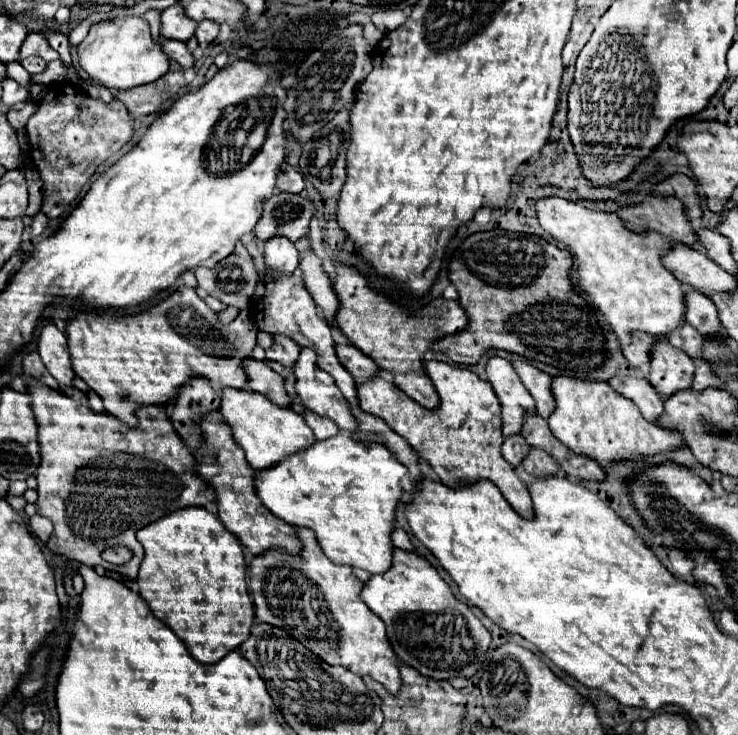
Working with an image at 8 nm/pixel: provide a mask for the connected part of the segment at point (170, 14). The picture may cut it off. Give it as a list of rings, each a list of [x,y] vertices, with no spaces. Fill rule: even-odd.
[[[178,3],[162,11],[162,29],[160,29],[162,37],[186,43],[194,35],[194,29],[196,21],[188,19]]]

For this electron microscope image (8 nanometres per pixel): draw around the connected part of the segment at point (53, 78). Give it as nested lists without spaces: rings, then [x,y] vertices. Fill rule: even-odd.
[[[54,61],[54,63],[48,63],[46,69],[32,77],[36,83],[42,83],[42,85],[50,85],[50,83],[58,83],[58,81],[64,81],[68,75],[68,67],[62,63],[62,61]]]

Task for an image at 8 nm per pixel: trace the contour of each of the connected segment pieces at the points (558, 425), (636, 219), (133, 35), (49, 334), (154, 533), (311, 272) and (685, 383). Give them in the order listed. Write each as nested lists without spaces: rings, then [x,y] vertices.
[[[552,377],[552,397],[556,409],[548,417],[550,431],[574,453],[596,459],[602,467],[626,459],[668,451],[684,445],[676,429],[666,429],[642,417],[638,407],[624,395],[616,393],[606,381],[584,381],[578,377]]]
[[[648,195],[642,203],[626,205],[618,209],[618,217],[630,231],[658,231],[672,241],[684,245],[696,245],[698,239],[690,227],[684,207],[676,197]]]
[[[116,17],[116,21],[94,23],[80,47],[76,47],[76,53],[84,75],[114,93],[132,89],[134,85],[146,85],[168,71],[168,57],[152,41],[150,27],[142,17]]]
[[[44,319],[44,325],[38,337],[38,353],[46,369],[58,383],[64,383],[64,385],[72,383],[74,371],[68,357],[70,353],[66,347],[66,337],[50,319]]]
[[[184,507],[138,529],[136,539],[144,547],[144,559],[136,579],[140,595],[146,599],[154,615],[186,643],[194,659],[200,663],[218,663],[228,651],[236,649],[248,639],[254,623],[254,603],[246,585],[246,561],[242,555],[242,545],[238,537],[222,525],[216,513],[204,507]]]
[[[314,253],[300,255],[300,267],[304,271],[304,283],[310,295],[314,297],[316,305],[322,309],[324,319],[334,325],[334,313],[338,309],[338,297],[332,289],[332,283],[322,267],[322,259],[318,259]]]
[[[656,337],[650,349],[650,373],[648,381],[662,397],[670,397],[674,391],[690,389],[694,375],[694,361],[684,351],[672,347],[666,337]]]

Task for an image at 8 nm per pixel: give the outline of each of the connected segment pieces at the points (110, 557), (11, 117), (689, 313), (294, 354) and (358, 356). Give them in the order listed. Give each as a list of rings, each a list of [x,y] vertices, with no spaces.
[[[108,547],[104,551],[104,559],[114,563],[114,565],[120,565],[120,563],[126,563],[130,559],[130,549],[128,547]]]
[[[28,103],[24,109],[10,109],[8,111],[8,121],[14,129],[25,128],[30,115],[36,111],[36,103]]]
[[[690,291],[684,295],[686,305],[686,321],[696,327],[702,335],[714,335],[714,331],[722,331],[718,311],[710,297],[706,297],[700,291]]]
[[[274,335],[274,347],[266,351],[266,357],[282,363],[288,369],[292,369],[294,363],[298,361],[298,357],[300,357],[300,351],[302,349],[292,339],[282,337],[282,335]]]
[[[336,345],[336,355],[342,367],[358,381],[370,379],[378,371],[378,365],[354,345]]]

